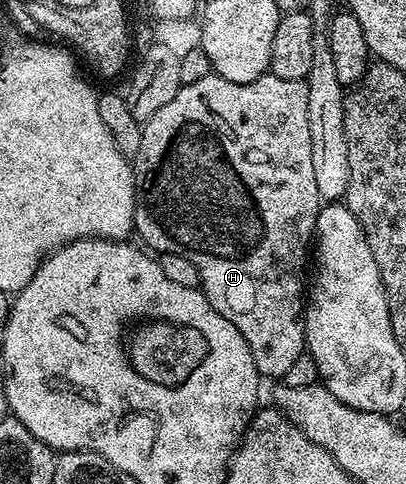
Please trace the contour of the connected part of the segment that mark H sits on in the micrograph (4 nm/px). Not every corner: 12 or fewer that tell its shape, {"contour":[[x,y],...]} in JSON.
{"contour":[[305,81],[183,85],[134,230],[263,379],[306,350]]}

